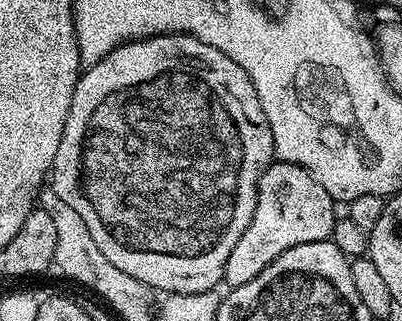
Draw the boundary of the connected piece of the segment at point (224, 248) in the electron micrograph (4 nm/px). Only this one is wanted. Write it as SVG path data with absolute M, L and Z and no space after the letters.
M151 35L147 39L137 39L121 44L120 47L110 51L104 59L97 61L97 65L86 68L80 74L73 93L73 101L69 105L69 117L65 121L65 129L61 133L61 145L57 145L57 157L49 172L49 187L50 190L57 193L57 197L61 197L61 201L65 201L65 205L70 205L77 212L77 217L81 217L85 229L89 229L89 237L93 237L93 241L97 241L97 249L101 249L101 253L105 253L105 257L109 257L109 261L113 261L113 265L117 265L117 269L121 269L121 273L129 273L129 277L137 277L137 281L141 281L145 286L159 293L196 295L205 293L223 283L225 261L229 261L229 253L233 253L233 245L237 245L237 241L241 241L241 233L245 233L245 229L249 229L249 221L253 221L253 209L257 205L259 182L265 169L271 166L274 159L273 129L269 129L265 109L261 109L261 101L257 101L257 89L253 89L253 81L249 81L249 73L245 73L245 69L241 69L241 65L237 65L237 61L229 61L229 57L225 57L225 53L221 53L221 49L213 49L213 45L205 45L205 41L197 41L197 37L192 35Z

